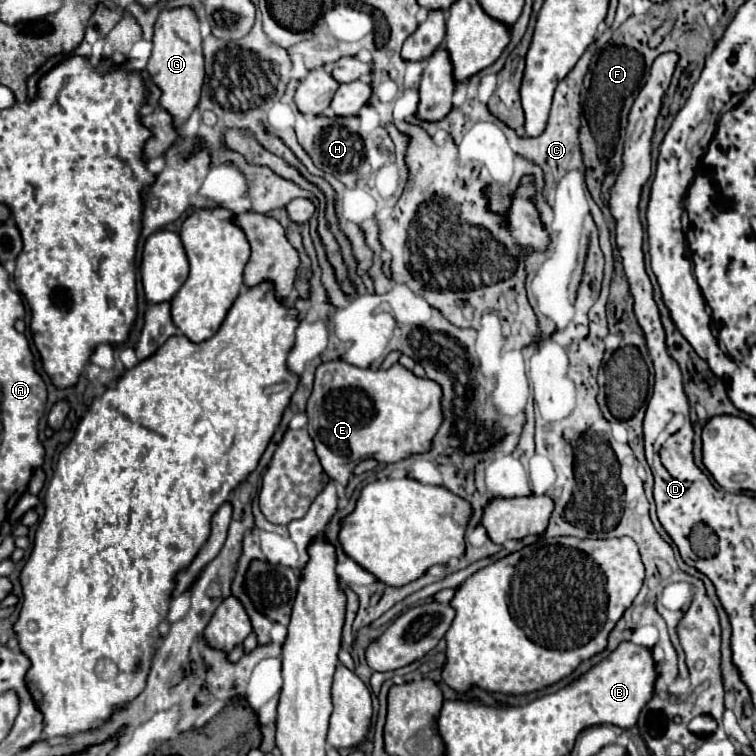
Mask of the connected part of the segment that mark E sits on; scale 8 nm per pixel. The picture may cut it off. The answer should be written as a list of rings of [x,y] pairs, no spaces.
[[[345,361],[321,363],[315,371],[315,383],[305,413],[309,419],[307,429],[315,443],[315,453],[323,465],[323,471],[333,481],[339,481],[341,487],[347,485],[349,477],[353,475],[353,467],[363,459],[373,457],[381,463],[395,463],[413,453],[425,453],[431,449],[431,437],[443,421],[439,385],[435,385],[435,381],[427,381],[425,377],[415,377],[399,363],[377,371],[359,369]]]

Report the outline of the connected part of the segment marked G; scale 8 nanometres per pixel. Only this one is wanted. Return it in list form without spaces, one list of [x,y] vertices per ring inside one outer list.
[[[189,7],[161,11],[155,23],[153,53],[147,63],[147,73],[149,73],[149,79],[161,89],[159,105],[173,117],[173,127],[179,129],[197,107],[203,77],[205,77],[199,19]]]

